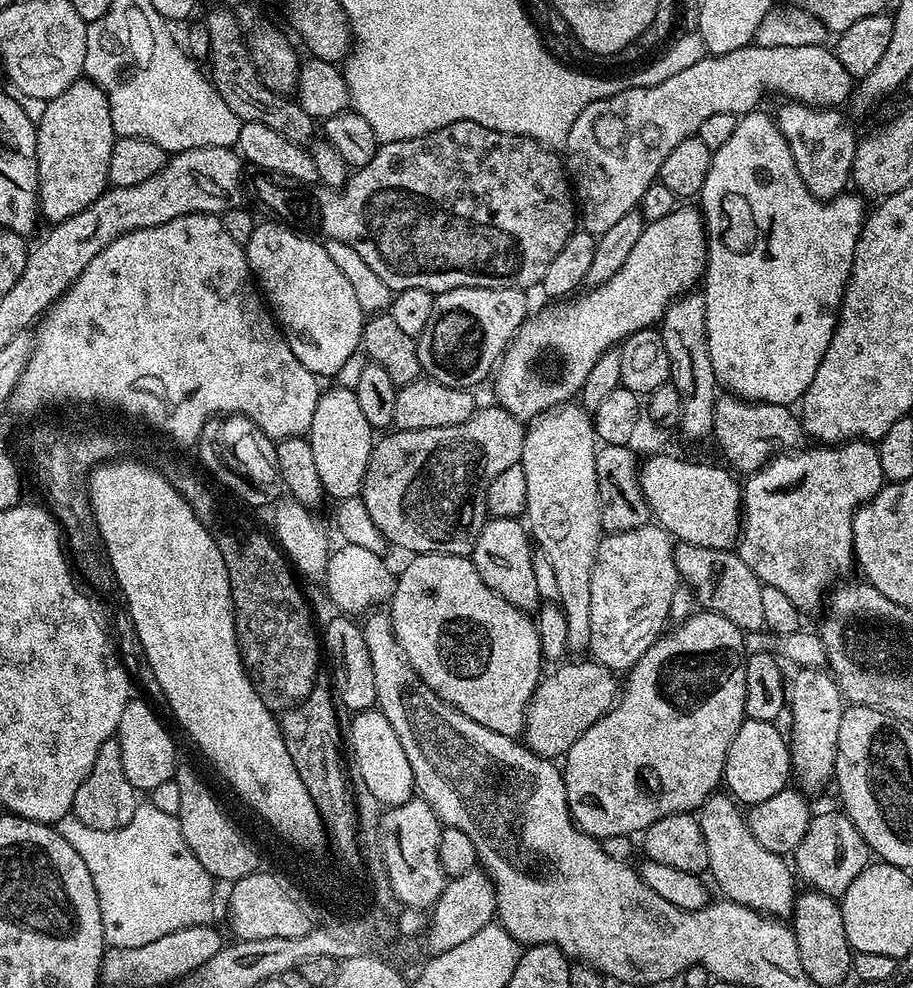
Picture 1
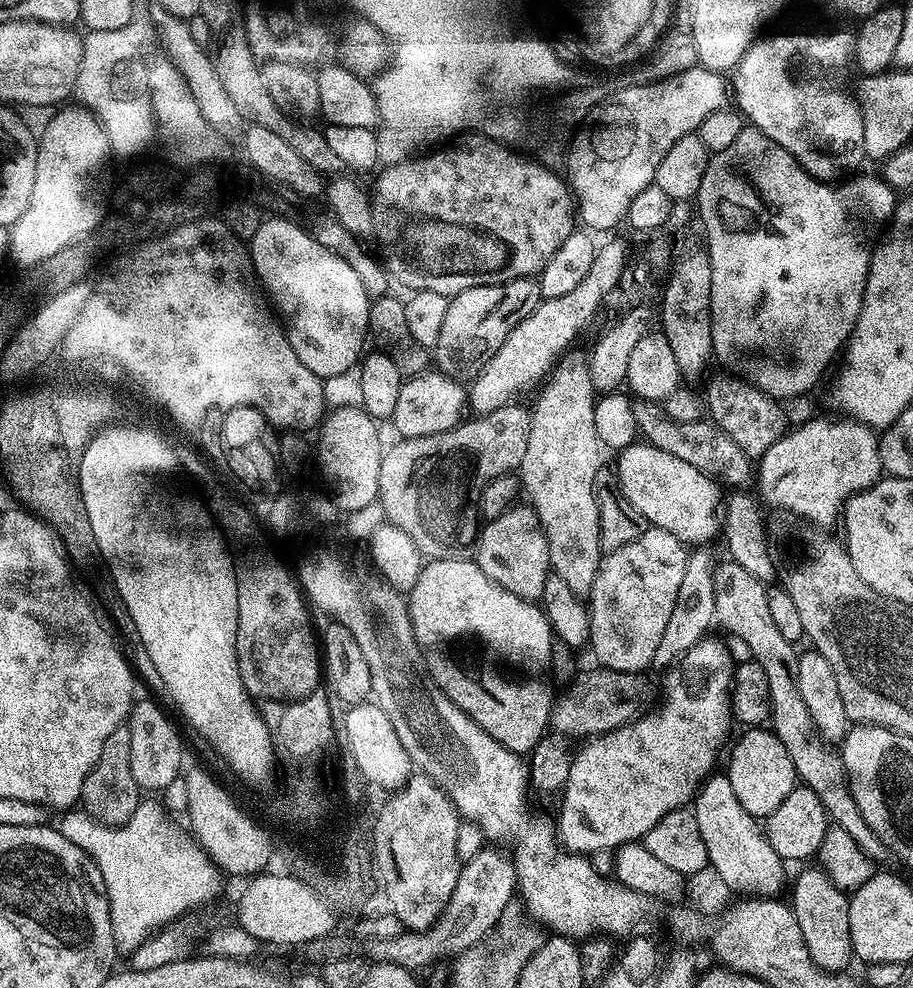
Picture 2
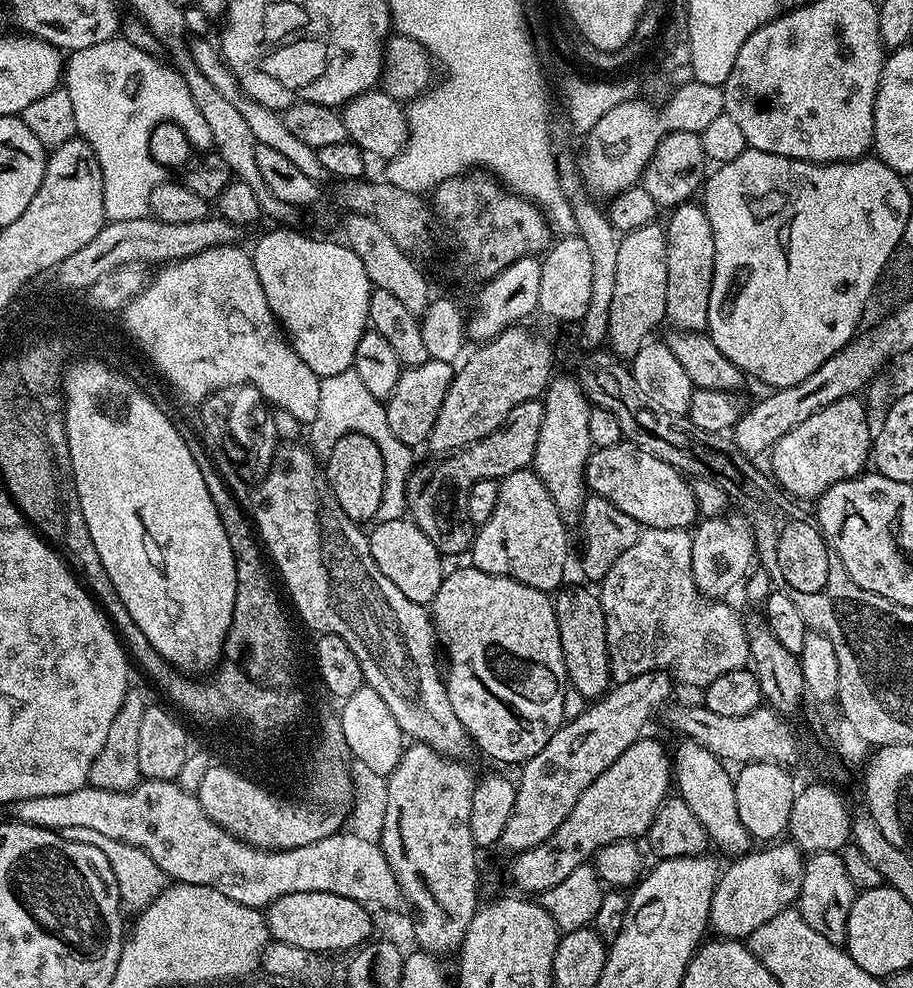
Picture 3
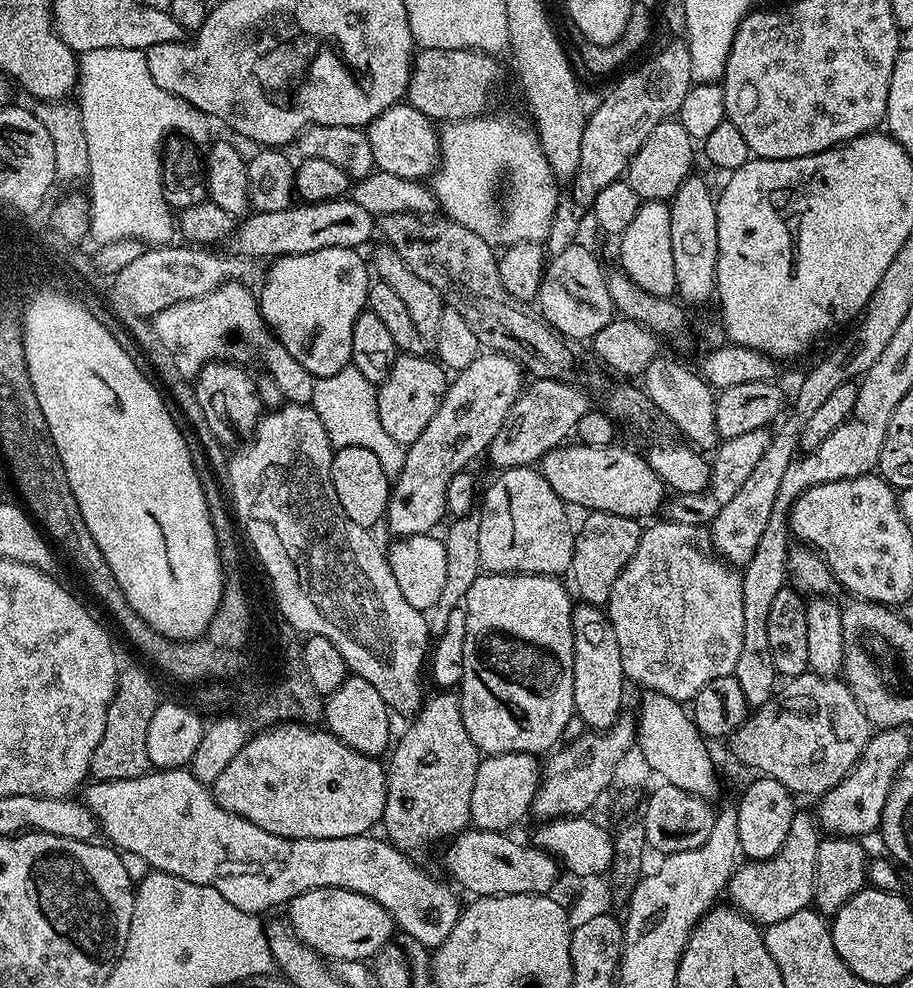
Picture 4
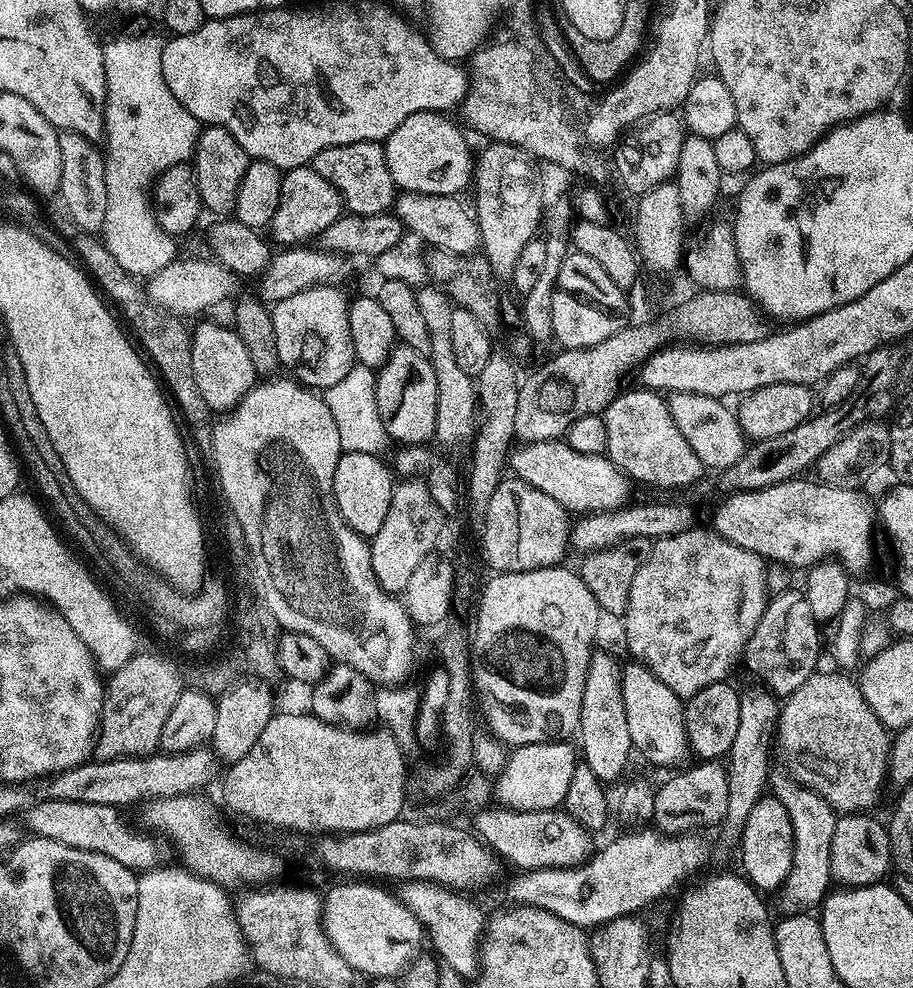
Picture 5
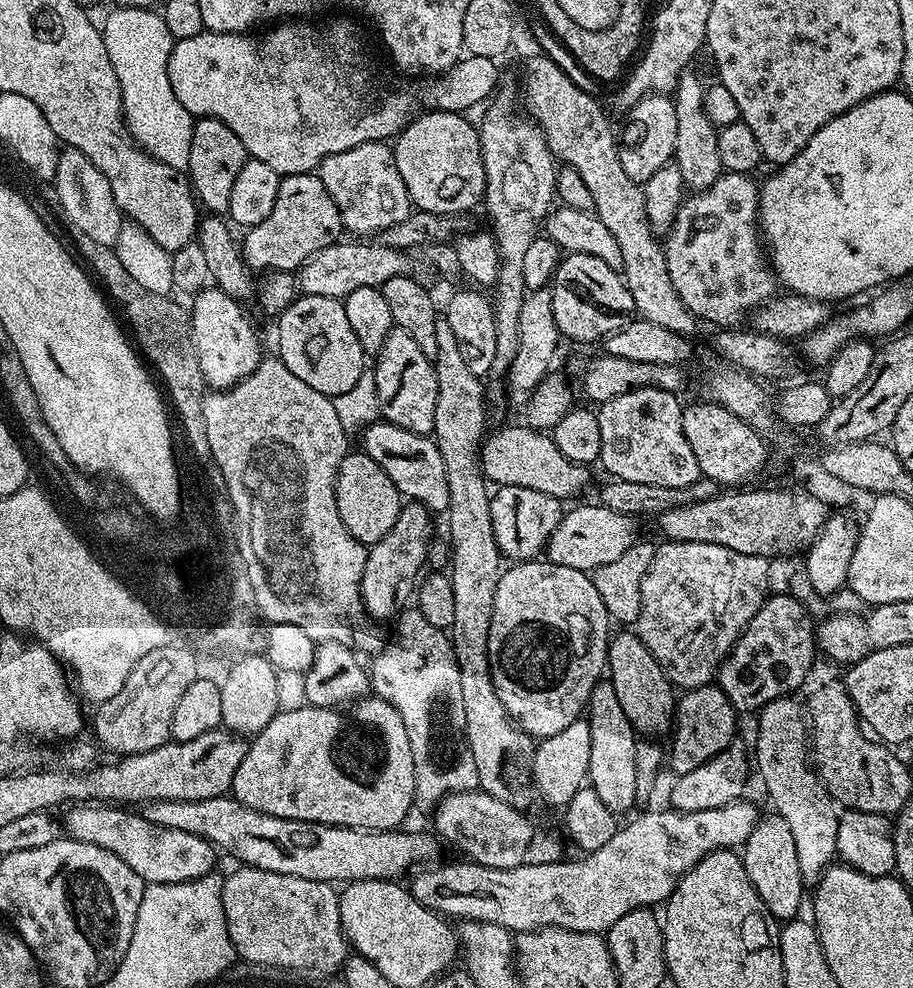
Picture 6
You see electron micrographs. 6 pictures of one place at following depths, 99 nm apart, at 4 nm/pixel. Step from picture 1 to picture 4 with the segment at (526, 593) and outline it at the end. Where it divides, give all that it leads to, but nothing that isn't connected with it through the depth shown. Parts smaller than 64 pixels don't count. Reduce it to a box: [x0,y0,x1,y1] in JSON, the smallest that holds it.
[478,467,576,577]

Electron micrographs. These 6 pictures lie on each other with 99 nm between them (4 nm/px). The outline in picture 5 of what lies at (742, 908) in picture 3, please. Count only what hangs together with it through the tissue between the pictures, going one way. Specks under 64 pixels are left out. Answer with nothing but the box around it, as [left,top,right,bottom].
[770,779,838,914]

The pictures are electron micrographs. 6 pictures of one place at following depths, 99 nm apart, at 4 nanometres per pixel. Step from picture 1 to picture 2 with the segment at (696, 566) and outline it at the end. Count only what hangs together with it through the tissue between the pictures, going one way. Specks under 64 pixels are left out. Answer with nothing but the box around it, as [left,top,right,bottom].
[715,567,890,862]

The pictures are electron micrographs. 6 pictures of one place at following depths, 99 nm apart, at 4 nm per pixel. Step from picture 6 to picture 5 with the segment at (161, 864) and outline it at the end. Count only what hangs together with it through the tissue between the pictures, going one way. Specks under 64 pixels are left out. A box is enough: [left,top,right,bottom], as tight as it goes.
[22,798,157,874]

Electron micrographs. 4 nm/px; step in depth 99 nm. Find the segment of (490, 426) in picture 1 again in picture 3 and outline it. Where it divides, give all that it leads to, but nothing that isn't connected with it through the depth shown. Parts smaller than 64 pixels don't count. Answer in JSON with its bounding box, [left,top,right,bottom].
[407,399,544,557]

